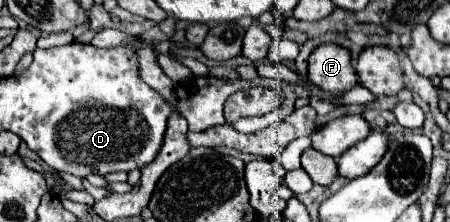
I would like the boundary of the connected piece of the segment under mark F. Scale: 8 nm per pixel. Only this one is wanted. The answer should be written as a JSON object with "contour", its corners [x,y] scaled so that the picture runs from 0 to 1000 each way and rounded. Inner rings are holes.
{"contour":[[[711,198],[684,261],[684,360],[729,423],[778,405],[796,369],[778,225],[751,198]]]}

